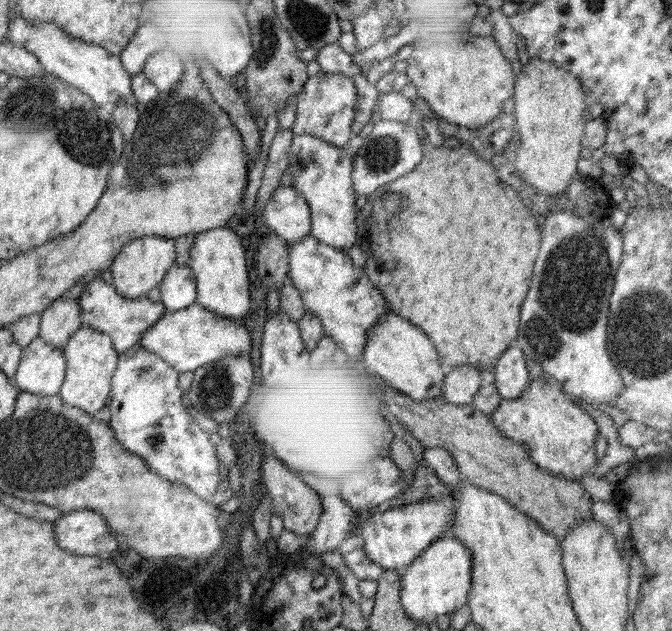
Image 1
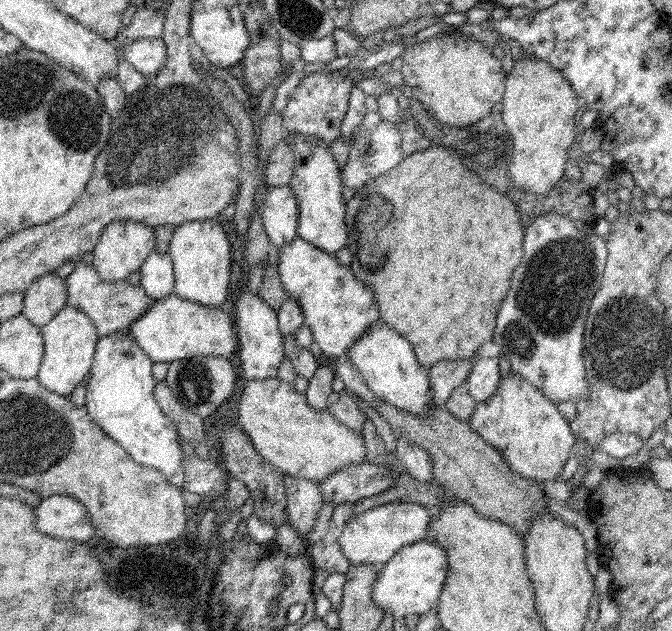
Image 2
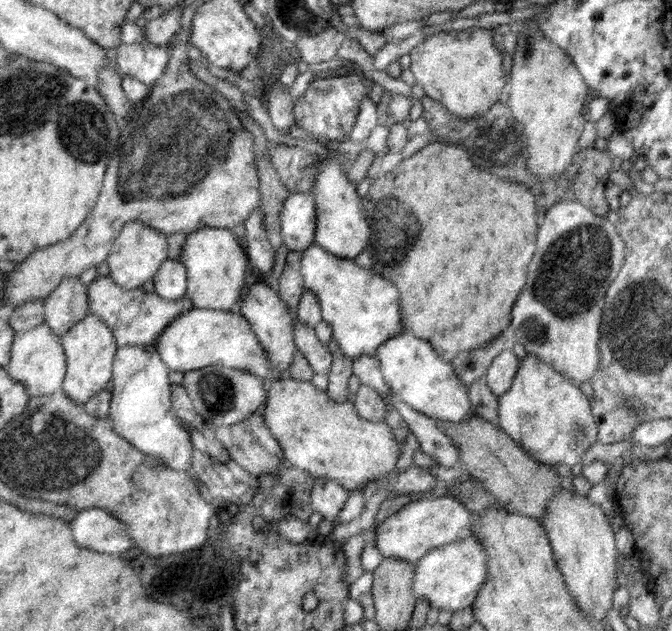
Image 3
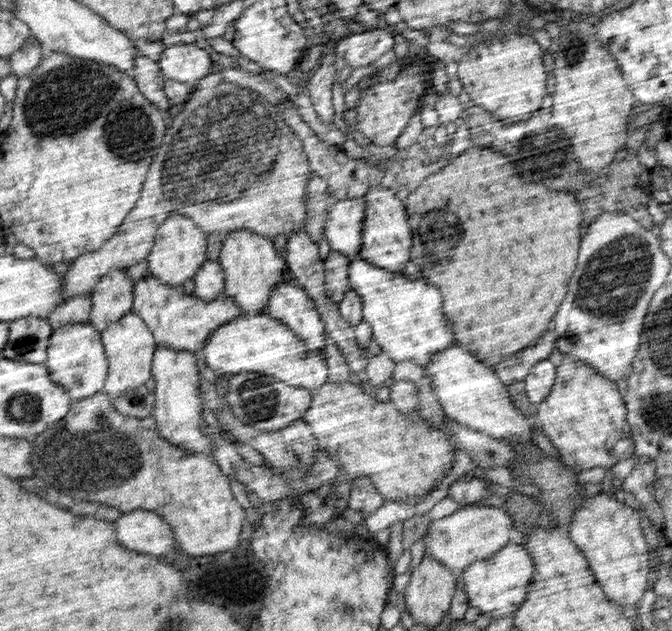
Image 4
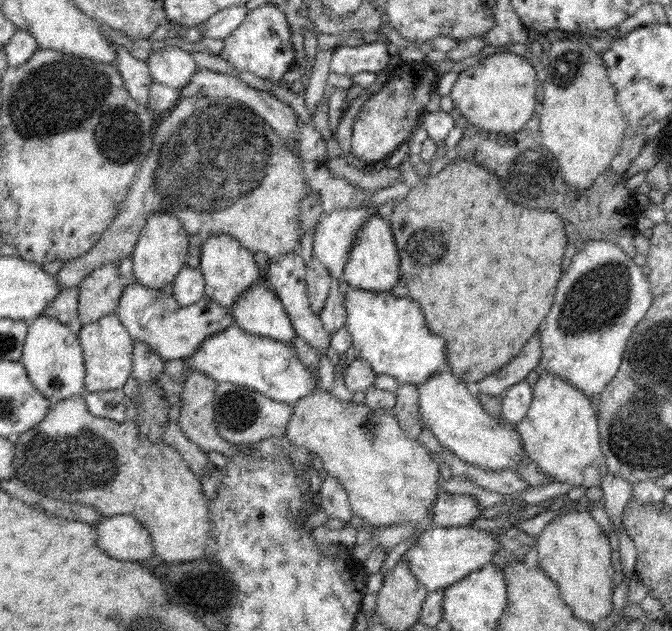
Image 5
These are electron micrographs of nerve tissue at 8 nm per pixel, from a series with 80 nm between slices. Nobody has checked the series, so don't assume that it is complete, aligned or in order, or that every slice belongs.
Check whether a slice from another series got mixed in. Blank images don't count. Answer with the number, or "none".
none

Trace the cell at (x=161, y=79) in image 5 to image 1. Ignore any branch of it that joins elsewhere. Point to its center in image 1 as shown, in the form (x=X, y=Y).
(x=164, y=70)

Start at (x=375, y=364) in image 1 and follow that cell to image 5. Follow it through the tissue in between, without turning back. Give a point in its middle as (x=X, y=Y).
(x=448, y=407)

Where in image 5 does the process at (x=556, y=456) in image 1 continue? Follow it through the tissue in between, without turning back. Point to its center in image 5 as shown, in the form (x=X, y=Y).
(x=561, y=434)

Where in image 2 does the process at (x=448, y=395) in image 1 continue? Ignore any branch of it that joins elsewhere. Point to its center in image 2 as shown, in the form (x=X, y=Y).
(x=446, y=376)

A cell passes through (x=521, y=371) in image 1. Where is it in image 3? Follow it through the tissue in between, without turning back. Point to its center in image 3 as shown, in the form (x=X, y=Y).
(x=500, y=375)

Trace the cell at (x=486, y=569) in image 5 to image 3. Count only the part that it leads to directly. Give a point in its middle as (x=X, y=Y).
(x=449, y=577)

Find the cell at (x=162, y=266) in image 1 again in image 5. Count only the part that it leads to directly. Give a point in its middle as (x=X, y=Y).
(x=162, y=250)

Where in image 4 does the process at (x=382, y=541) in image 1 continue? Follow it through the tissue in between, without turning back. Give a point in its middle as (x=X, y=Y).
(x=476, y=533)

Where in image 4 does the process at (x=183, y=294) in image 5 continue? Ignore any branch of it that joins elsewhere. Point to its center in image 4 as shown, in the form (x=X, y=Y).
(x=209, y=282)

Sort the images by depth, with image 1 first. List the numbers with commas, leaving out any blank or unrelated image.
1, 2, 3, 4, 5

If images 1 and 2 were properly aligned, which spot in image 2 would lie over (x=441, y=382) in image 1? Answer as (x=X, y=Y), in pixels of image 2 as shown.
(x=419, y=385)

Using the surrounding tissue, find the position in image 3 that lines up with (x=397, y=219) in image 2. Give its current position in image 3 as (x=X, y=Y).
(x=411, y=218)

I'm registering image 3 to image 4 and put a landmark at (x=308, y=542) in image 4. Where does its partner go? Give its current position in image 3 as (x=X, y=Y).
(x=270, y=536)

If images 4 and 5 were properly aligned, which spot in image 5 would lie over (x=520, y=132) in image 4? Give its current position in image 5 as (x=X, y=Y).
(x=509, y=154)

